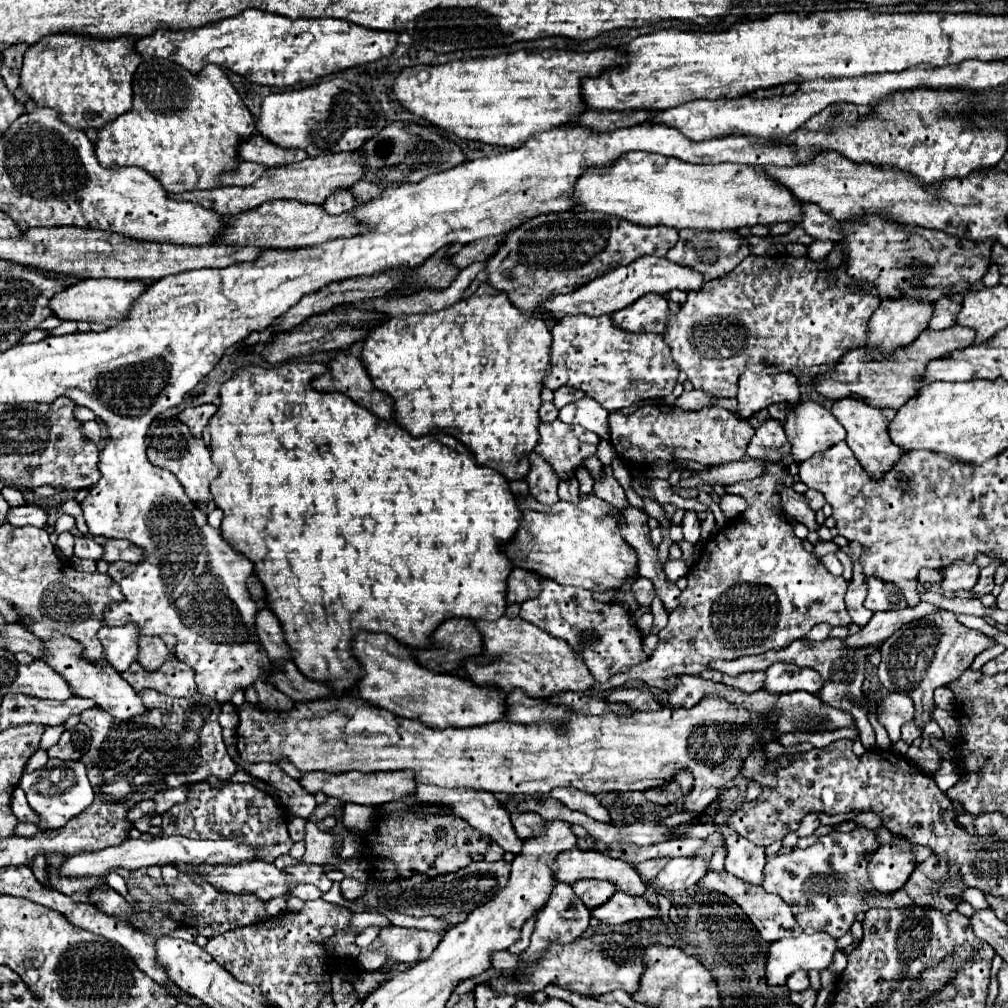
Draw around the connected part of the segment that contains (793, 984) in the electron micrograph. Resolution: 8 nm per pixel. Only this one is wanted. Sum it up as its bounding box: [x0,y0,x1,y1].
[786,971,810,991]

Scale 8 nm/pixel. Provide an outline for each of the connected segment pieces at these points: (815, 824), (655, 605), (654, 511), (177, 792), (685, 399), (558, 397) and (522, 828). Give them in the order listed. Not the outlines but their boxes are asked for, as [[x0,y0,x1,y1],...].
[[796,813,854,837],[651,596,668,635],[642,497,670,527],[154,785,190,813],[676,391,718,411],[552,387,586,409],[512,811,544,839]]

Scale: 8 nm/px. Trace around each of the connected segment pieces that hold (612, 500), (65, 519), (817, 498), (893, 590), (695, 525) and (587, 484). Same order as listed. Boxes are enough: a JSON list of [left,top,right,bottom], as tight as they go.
[[594,465,628,509],[54,515,76,533],[804,489,826,511],[864,577,906,611],[682,511,700,545],[576,467,592,495]]

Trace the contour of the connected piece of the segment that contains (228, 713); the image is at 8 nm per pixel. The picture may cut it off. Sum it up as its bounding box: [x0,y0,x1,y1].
[220,703,238,731]

